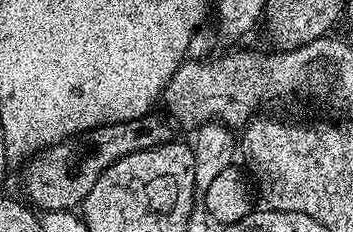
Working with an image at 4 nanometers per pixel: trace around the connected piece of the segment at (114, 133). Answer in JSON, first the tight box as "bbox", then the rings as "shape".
{"bbox":[27,111,174,211],"shape":[[[149,111],[143,117],[115,121],[113,125],[99,125],[84,133],[77,133],[66,141],[49,145],[31,158],[27,200],[40,211],[75,210],[86,199],[86,195],[90,195],[90,187],[98,183],[101,175],[115,161],[138,151],[152,149],[156,145],[167,145],[174,137],[172,129],[174,130],[173,122],[167,116],[159,117],[156,111]]]}

